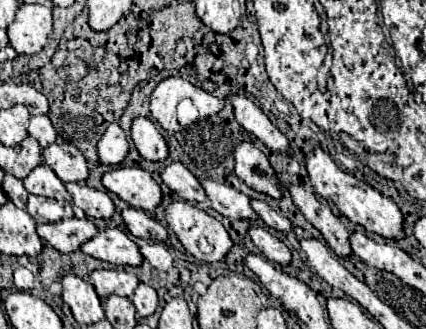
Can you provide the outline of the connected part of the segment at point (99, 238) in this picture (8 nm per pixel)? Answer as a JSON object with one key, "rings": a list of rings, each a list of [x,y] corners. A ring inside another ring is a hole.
{"rings":[[[107,227],[99,231],[93,239],[81,245],[81,251],[85,255],[91,255],[95,259],[101,259],[113,265],[137,267],[143,261],[139,247],[117,227]]]}

